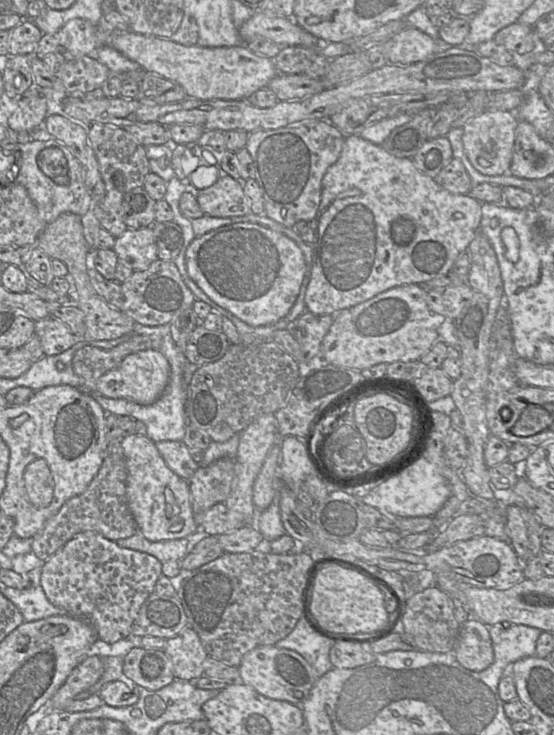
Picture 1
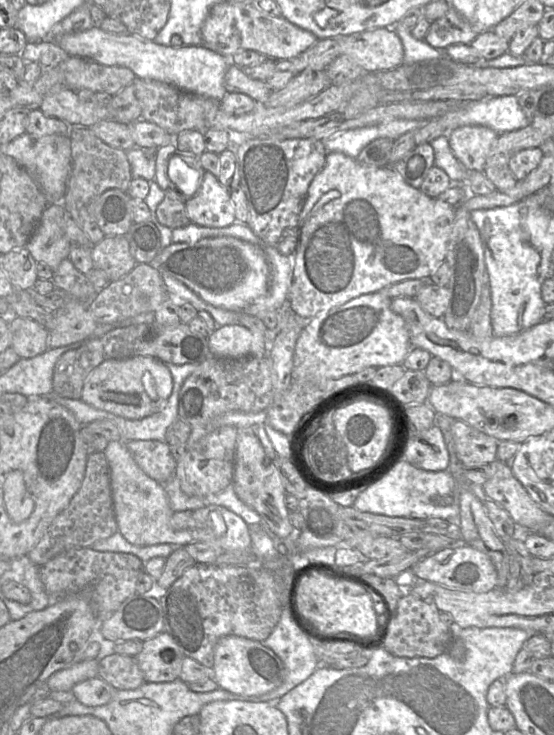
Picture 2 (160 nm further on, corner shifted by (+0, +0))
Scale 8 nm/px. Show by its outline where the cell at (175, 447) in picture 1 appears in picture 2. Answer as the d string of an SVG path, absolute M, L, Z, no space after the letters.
M128 440L125 444L137 465L152 479L163 484L175 475L177 461L165 441Z

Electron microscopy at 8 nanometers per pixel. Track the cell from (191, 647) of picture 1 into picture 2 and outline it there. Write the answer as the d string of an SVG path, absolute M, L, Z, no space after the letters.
M161 632L143 641L142 650L135 656L135 659L145 682L171 682L178 679L184 657L172 637Z

